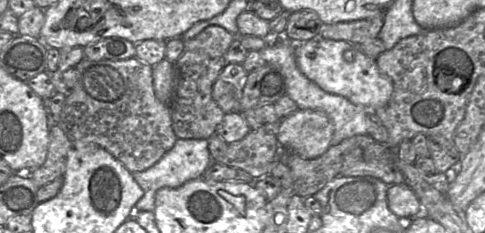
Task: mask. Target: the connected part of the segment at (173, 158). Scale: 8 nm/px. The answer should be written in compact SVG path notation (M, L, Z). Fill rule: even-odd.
M177 139L174 146L153 166L133 174L133 178L143 189L144 194L134 207L134 213L154 211L156 192L163 187L177 188L190 180L202 177L211 165L208 139Z

